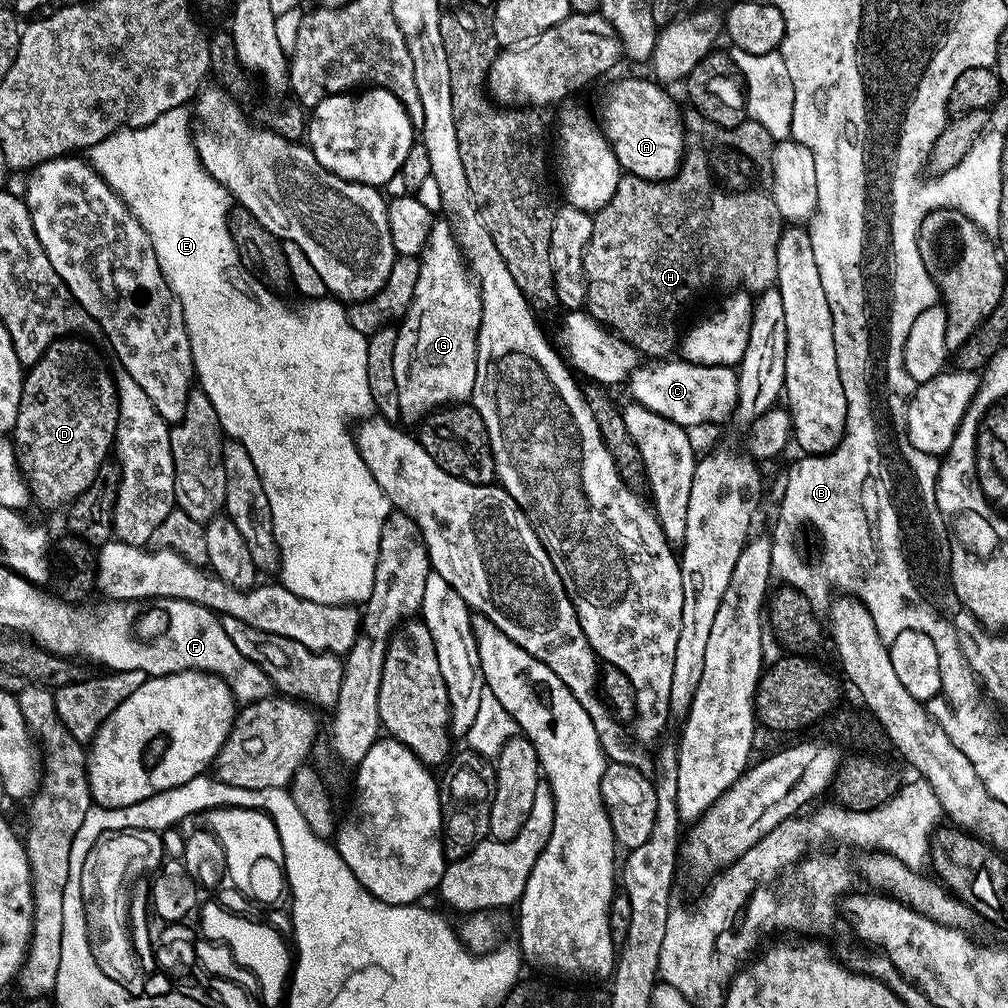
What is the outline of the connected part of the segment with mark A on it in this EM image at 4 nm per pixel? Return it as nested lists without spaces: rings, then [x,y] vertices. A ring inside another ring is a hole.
[[[647,79],[620,80],[609,86],[604,96],[602,131],[627,175],[643,180],[669,180],[684,161],[682,108],[655,79]]]

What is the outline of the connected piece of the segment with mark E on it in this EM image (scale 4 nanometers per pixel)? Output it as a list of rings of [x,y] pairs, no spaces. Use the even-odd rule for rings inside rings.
[[[187,107],[175,108],[174,110],[166,110],[166,114],[162,114],[154,122],[150,122],[141,128],[120,128],[114,134],[110,134],[106,138],[102,138],[102,142],[98,142],[90,149],[87,149],[86,159],[91,164],[94,171],[105,180],[115,192],[120,195],[120,201],[127,206],[132,213],[136,215],[136,221],[146,230],[146,234],[150,238],[150,242],[154,246],[154,254],[158,258],[158,266],[162,270],[162,274],[166,278],[166,282],[170,286],[170,290],[176,295],[177,300],[180,301],[182,306],[182,314],[184,315],[184,325],[188,331],[188,341],[190,342],[190,350],[192,351],[192,371],[195,379],[198,381],[199,391],[206,394],[206,398],[210,398],[210,402],[214,402],[214,414],[218,414],[218,422],[225,437],[237,440],[239,444],[246,446],[246,454],[250,454],[250,462],[254,462],[254,470],[258,470],[258,478],[262,478],[262,490],[266,490],[266,498],[270,498],[270,514],[274,522],[274,534],[276,541],[280,547],[280,570],[278,573],[279,583],[284,585],[286,590],[290,590],[294,594],[298,594],[298,598],[306,598],[310,602],[318,602],[319,604],[351,604],[353,606],[363,605],[365,600],[370,598],[370,594],[374,590],[374,566],[378,566],[378,546],[380,545],[380,535],[382,534],[382,526],[386,522],[386,518],[390,515],[390,503],[388,497],[383,493],[382,487],[378,486],[378,482],[374,480],[374,475],[370,474],[366,464],[362,460],[362,454],[359,453],[359,448],[356,445],[356,438],[353,429],[348,429],[348,420],[352,420],[355,416],[357,418],[364,418],[373,411],[374,405],[372,402],[372,395],[370,394],[370,382],[366,378],[366,350],[368,349],[368,337],[354,330],[348,321],[348,309],[339,299],[336,298],[321,298],[305,303],[305,308],[300,308],[295,312],[288,304],[283,304],[279,300],[277,293],[255,271],[249,270],[242,257],[238,254],[238,250],[232,241],[232,235],[228,229],[228,217],[234,207],[234,201],[228,195],[223,186],[208,173],[202,166],[202,162],[196,153],[196,146],[192,143],[192,134],[194,128],[194,120],[190,115]]]

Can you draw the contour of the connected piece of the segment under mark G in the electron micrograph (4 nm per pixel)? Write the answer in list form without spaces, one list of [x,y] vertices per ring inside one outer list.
[[[433,223],[428,231],[428,243],[419,257],[417,285],[408,311],[398,324],[394,342],[394,382],[398,386],[398,406],[403,419],[420,422],[428,416],[449,405],[467,401],[474,390],[476,377],[476,347],[478,330],[482,322],[482,298],[480,286],[476,283],[460,251],[460,243],[452,233],[451,223]]]

